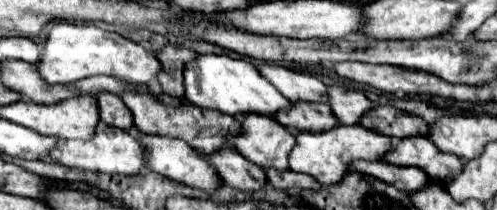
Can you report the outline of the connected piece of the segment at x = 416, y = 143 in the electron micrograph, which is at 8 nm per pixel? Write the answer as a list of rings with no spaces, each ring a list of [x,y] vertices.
[[[424,136],[402,138],[384,154],[384,160],[398,166],[418,166],[438,182],[448,182],[454,174],[458,174],[458,170],[462,170],[458,156],[438,150],[430,138]]]

